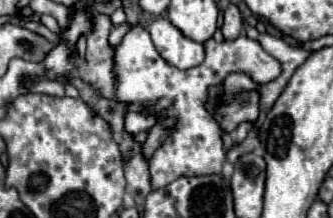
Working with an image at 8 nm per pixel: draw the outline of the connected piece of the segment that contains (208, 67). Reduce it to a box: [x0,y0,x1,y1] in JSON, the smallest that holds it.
[115,24,281,190]

